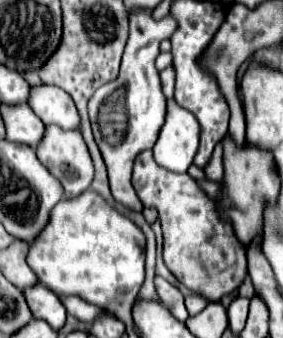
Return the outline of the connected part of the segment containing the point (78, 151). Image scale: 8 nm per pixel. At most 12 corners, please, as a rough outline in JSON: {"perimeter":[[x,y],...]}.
{"perimeter":[[48,125],[36,155],[66,199],[90,189],[94,163],[80,133]]}

